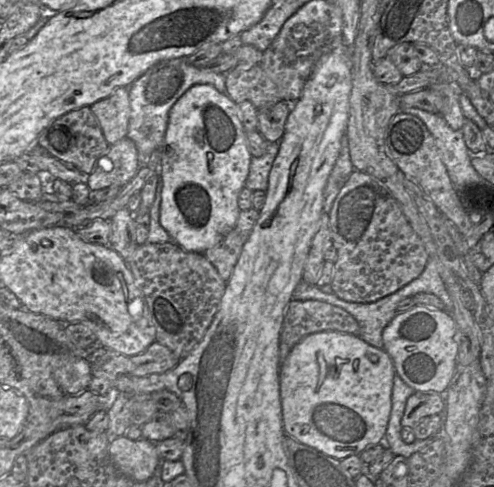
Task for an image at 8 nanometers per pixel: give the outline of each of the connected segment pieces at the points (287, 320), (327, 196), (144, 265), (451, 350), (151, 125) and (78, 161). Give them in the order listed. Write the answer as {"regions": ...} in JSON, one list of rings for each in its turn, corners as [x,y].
{"regions":[[[[292,299],[285,311],[280,334],[280,365],[303,337],[335,330],[359,336],[357,320],[346,310],[319,300]]],[[[345,134],[342,139],[339,156],[328,177],[327,184],[324,190],[324,213],[330,213],[337,195],[339,194],[341,188],[344,186],[348,177],[353,171],[354,167],[350,159],[348,138]]],[[[173,241],[138,245],[127,264],[147,301],[156,329],[156,341],[168,347],[180,360],[185,358],[209,328],[225,292],[226,282],[203,253],[186,251]]],[[[423,305],[397,313],[382,332],[396,374],[415,391],[444,394],[457,366],[457,327],[450,313]]],[[[175,58],[157,62],[129,87],[126,87],[131,108],[126,137],[134,142],[141,166],[147,165],[148,158],[153,151],[158,148],[161,150],[171,108],[188,89],[201,84],[211,85],[220,93],[226,94],[223,74],[195,67],[186,58]]],[[[90,107],[70,111],[54,120],[37,139],[37,143],[51,156],[91,174],[100,158],[107,154],[108,146],[100,124]]]]}

